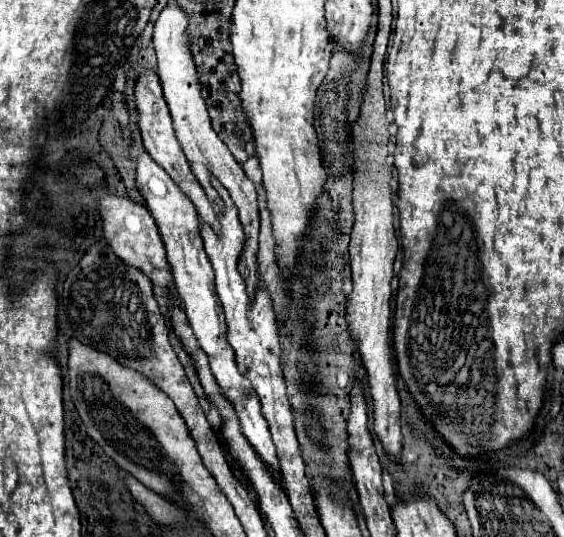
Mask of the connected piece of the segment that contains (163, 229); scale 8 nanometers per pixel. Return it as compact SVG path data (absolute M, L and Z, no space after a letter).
M146 150L138 152L136 164L138 164L138 168L136 168L138 192L142 194L146 208L150 210L150 214L158 226L158 232L162 236L162 242L164 242L164 248L168 254L168 264L172 268L176 292L184 302L184 310L186 310L188 322L194 330L194 336L196 336L198 344L202 346L202 350L208 354L210 370L212 370L216 382L220 384L222 394L236 408L236 414L238 414L238 420L242 424L242 432L244 432L246 440L254 446L254 450L260 454L260 458L264 458L268 468L278 474L280 468L278 468L276 448L274 448L274 442L270 438L268 424L262 416L260 400L258 400L250 380L246 380L246 376L242 376L238 372L236 360L234 360L234 350L230 348L230 344L226 340L226 322L222 316L222 304L218 300L218 294L214 292L214 270L212 270L212 264L210 264L210 260L204 252L204 246L202 246L202 238L198 232L196 208L190 202L190 198L178 188L178 184L152 160L152 156Z

